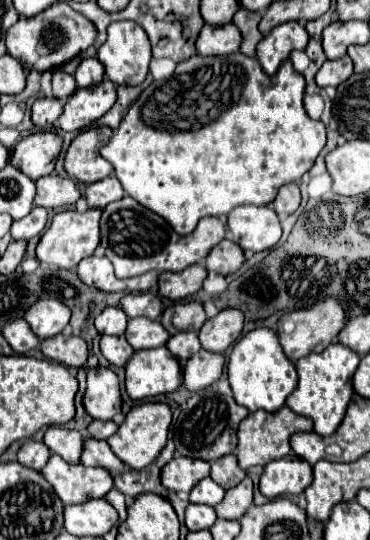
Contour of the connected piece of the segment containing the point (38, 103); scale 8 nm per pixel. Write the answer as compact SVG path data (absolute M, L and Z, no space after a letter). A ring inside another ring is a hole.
M37 98L33 104L33 124L35 128L43 130L53 126L53 122L61 116L59 112L59 100L57 98Z

